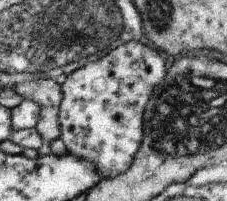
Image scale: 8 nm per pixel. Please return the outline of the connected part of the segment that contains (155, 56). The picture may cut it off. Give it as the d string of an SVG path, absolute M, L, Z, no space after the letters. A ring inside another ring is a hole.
M145 40L129 41L112 49L96 61L70 72L61 85L62 99L58 112L60 139L68 153L92 162L103 178L113 178L129 168L143 138L143 113L156 85L164 79L166 59L163 53Z

